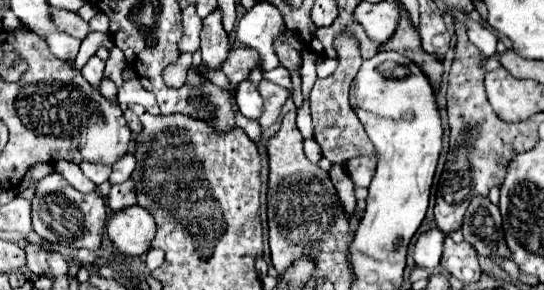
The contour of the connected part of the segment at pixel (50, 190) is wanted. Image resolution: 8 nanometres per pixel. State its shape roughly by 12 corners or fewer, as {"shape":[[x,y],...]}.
{"shape":[[62,174],[36,182],[32,226],[38,236],[98,250],[106,204]]}

